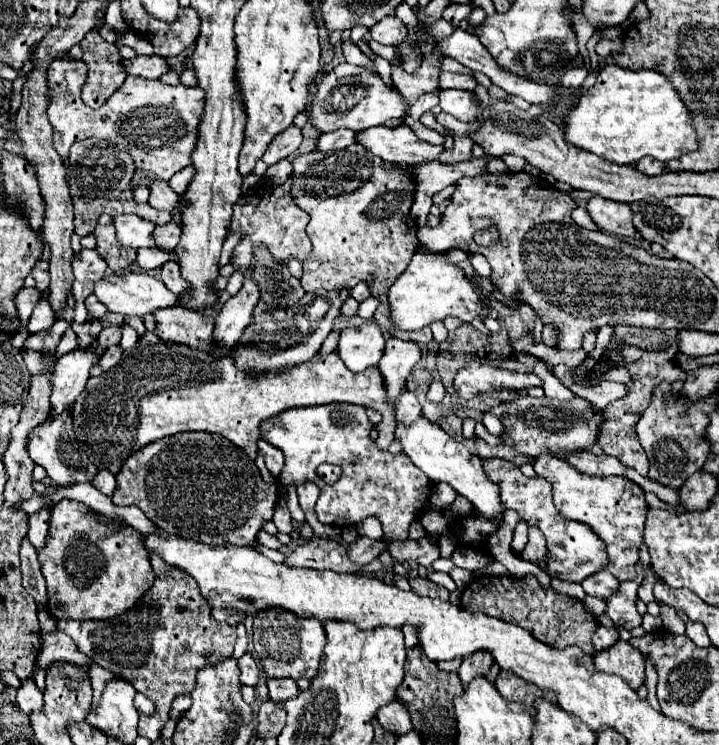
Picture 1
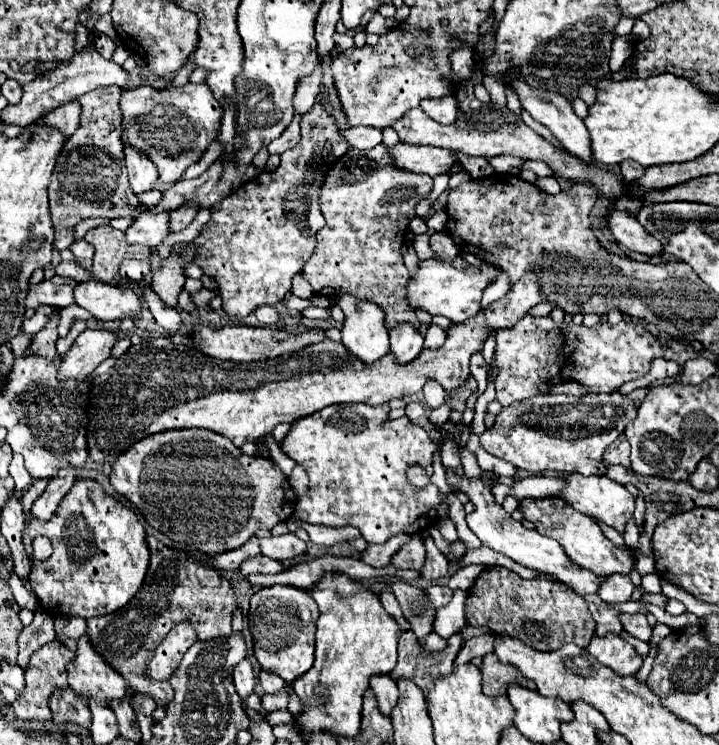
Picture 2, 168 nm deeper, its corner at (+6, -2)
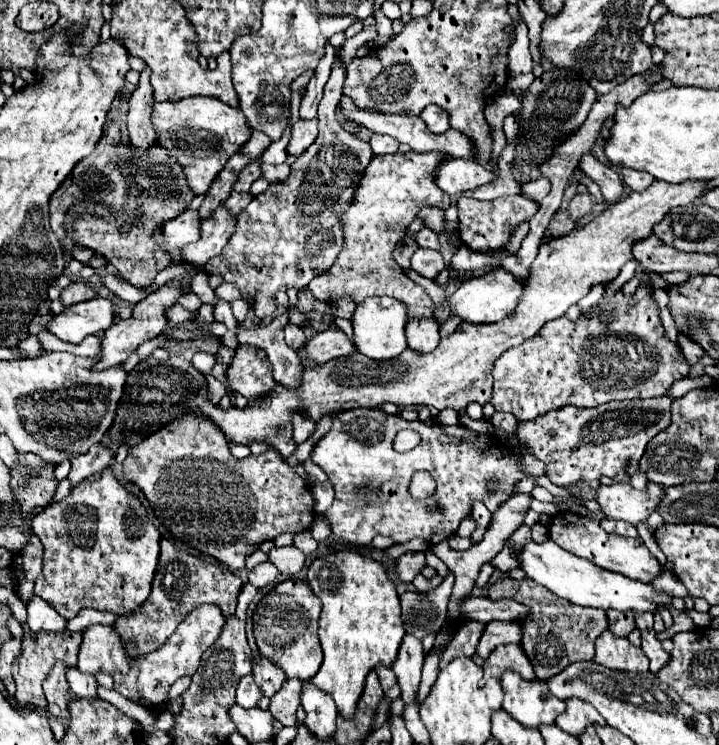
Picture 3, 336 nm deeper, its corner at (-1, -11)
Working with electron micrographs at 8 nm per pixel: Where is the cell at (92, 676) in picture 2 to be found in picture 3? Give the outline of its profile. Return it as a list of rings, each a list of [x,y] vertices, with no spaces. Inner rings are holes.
[[[106,625],[88,627],[78,651],[78,669],[84,673],[128,671],[128,657],[120,633]]]

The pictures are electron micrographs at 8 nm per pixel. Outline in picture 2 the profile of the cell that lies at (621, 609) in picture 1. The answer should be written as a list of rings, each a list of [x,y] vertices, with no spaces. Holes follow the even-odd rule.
[[[621,614],[621,624],[623,624],[623,630],[627,630],[631,636],[643,642],[649,642],[651,626],[647,624],[645,614]]]

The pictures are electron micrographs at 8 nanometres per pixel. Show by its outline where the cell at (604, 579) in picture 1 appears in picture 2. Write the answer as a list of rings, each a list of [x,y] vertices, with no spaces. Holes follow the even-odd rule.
[[[613,574],[613,576],[607,576],[603,578],[603,582],[599,584],[597,588],[597,596],[611,604],[611,602],[625,602],[631,598],[633,594],[633,584],[629,580],[629,576],[623,576],[623,574]]]

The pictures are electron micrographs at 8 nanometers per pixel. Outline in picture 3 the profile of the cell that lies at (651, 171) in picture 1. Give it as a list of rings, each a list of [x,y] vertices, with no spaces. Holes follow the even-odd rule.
[[[622,167],[622,181],[632,189],[632,191],[644,191],[650,187],[650,183],[654,181],[652,175],[646,175],[642,171],[634,171],[628,167]]]

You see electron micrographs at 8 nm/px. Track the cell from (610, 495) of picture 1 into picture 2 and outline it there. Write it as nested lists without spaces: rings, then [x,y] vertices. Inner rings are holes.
[[[561,474],[565,486],[559,494],[561,500],[565,500],[573,510],[579,510],[585,516],[591,516],[611,528],[615,528],[619,534],[625,532],[625,524],[633,518],[635,510],[635,498],[633,494],[619,482],[607,478],[607,476],[581,476],[581,474]]]

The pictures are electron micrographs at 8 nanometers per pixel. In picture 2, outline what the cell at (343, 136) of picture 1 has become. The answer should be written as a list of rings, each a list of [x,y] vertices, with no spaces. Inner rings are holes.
[[[355,126],[345,130],[345,140],[351,148],[365,150],[365,148],[375,148],[381,144],[381,130],[379,128],[367,128],[367,126]]]

